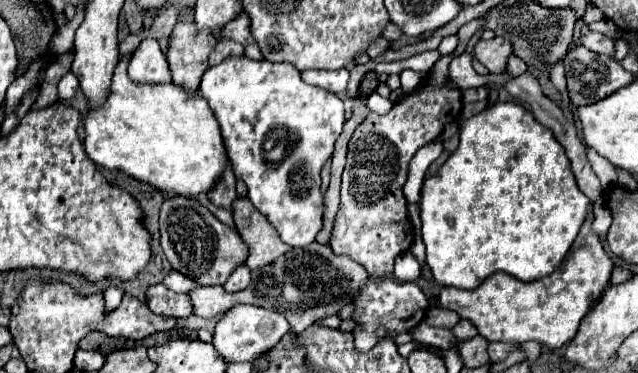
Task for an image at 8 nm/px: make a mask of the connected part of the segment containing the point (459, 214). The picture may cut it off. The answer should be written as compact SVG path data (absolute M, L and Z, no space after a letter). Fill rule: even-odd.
M495 102L493 106L489 106L487 110L483 110L481 114L461 122L461 142L457 146L457 150L447 158L447 162L435 172L431 174L425 184L423 184L423 200L421 200L421 222L423 222L423 242L427 246L427 264L433 272L433 278L441 284L441 286L455 286L455 288L465 288L465 290L475 290L487 276L491 276L493 272L507 272L513 278L521 280L521 282L533 282L539 280L547 274L551 274L561 260L565 258L567 250L571 248L573 240L579 234L581 224L585 222L587 216L587 208L589 208L589 200L587 196L579 190L569 158L565 154L565 150L561 150L561 144L555 140L555 136L551 134L549 128L545 128L543 124L539 124L535 120L535 116L523 108L517 102Z

